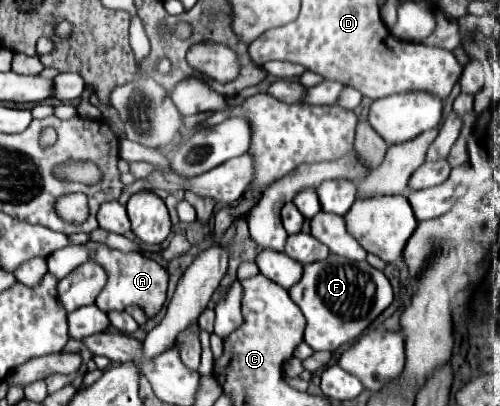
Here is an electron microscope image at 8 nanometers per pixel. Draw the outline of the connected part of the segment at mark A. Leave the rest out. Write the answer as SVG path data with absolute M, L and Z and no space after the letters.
M90 242L88 246L92 250L90 258L96 260L98 264L102 264L108 272L108 284L96 298L96 306L100 306L100 310L104 310L104 312L110 312L110 310L124 310L126 306L136 304L136 306L144 308L144 312L148 312L148 318L154 318L166 300L166 286L168 286L166 270L156 260L146 258L138 252L124 254L120 250L110 250L108 246L94 244L94 242Z

